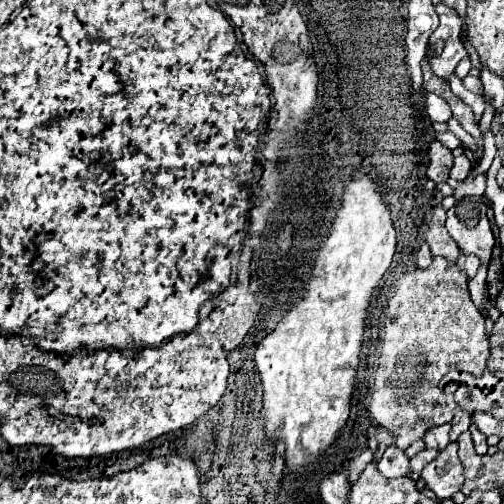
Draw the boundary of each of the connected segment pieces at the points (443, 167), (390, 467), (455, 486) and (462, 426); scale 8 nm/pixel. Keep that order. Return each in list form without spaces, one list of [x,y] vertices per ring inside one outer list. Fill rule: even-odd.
[[[433,141],[429,145],[429,167],[427,167],[427,177],[433,179],[435,183],[445,183],[449,179],[449,171],[453,167],[453,153],[443,147],[439,141]]]
[[[393,441],[393,445],[389,445],[389,449],[385,449],[377,467],[385,477],[407,477],[409,475],[409,457],[405,455],[405,451],[397,449],[397,445]]]
[[[449,443],[449,447],[441,451],[437,459],[423,469],[421,477],[440,499],[452,498],[455,493],[461,491],[463,469],[461,459],[457,457],[457,443]]]
[[[455,407],[455,415],[451,419],[451,433],[449,433],[451,441],[455,441],[463,431],[467,431],[469,425],[471,425],[471,413],[467,413],[461,407]]]

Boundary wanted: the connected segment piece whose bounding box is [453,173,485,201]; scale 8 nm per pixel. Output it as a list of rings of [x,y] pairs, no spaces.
[[[479,173],[471,183],[465,183],[461,187],[457,187],[453,197],[457,201],[461,201],[465,197],[481,197],[483,193],[485,193],[485,173]]]

